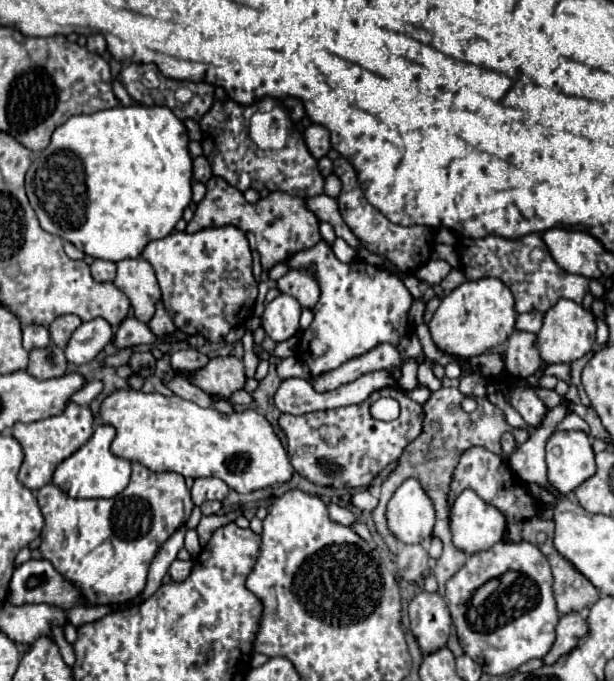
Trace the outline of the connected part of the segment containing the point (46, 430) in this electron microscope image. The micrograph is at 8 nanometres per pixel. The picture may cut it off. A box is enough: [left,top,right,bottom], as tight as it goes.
[12,402,94,490]

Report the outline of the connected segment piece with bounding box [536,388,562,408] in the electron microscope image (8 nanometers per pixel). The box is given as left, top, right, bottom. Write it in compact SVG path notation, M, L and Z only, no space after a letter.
M536 390L536 394L540 396L540 400L548 406L548 408L554 408L556 404L560 404L560 400L562 400L562 396L558 396L554 390Z

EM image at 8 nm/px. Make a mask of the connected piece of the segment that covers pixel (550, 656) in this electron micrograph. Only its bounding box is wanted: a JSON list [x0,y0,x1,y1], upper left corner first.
[542,614,588,664]

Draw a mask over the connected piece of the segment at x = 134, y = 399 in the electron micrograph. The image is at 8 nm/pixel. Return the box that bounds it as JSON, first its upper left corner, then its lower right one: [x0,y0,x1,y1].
[100,390,294,494]

